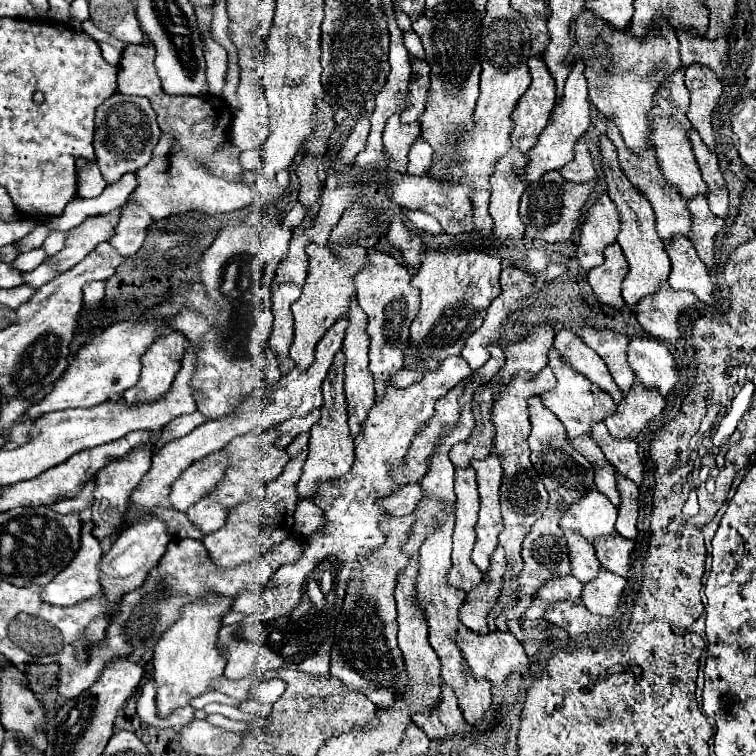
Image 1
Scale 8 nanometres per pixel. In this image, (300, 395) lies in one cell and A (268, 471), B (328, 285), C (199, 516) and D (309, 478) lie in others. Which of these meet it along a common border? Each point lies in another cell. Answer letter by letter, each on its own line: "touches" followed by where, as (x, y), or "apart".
A: touches (238, 436)
B: touches (317, 343)
C: touches (195, 524)
D: touches (325, 377)

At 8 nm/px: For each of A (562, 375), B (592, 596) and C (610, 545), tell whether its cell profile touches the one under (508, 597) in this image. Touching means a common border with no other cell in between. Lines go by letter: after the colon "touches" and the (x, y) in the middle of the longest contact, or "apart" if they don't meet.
A: touches (555, 378)
B: apart
C: apart

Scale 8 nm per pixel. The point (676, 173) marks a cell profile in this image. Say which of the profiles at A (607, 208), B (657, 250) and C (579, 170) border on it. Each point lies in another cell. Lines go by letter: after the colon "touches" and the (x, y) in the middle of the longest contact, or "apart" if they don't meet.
A: apart
B: apart
C: apart

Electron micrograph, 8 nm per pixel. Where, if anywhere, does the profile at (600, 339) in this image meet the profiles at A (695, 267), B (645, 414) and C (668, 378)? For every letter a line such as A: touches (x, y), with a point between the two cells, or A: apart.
A: apart
B: touches (631, 387)
C: touches (628, 362)

